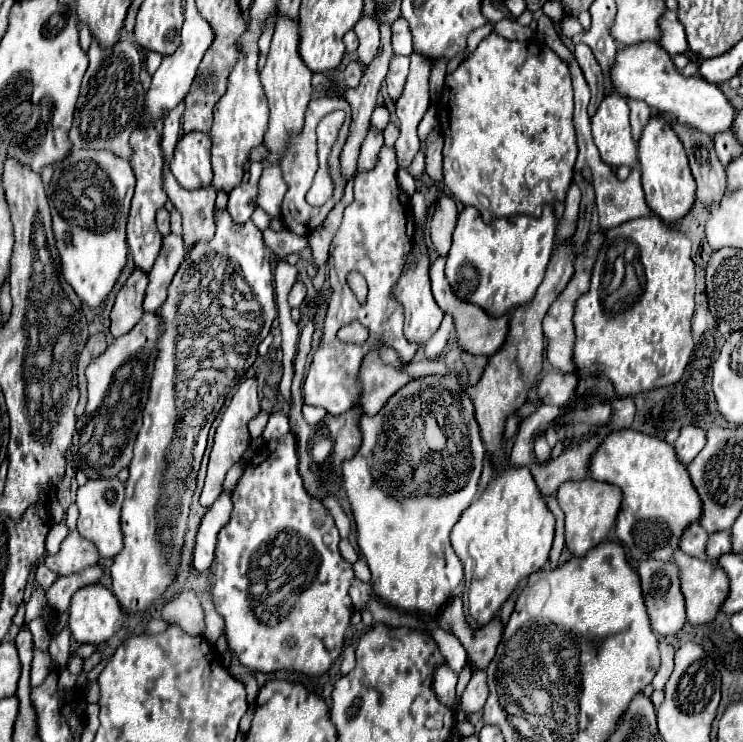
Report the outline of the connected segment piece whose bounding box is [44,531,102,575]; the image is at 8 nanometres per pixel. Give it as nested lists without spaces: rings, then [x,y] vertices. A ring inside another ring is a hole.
[[[78,531],[68,533],[56,555],[46,555],[44,563],[58,575],[72,575],[100,561],[100,553],[92,541],[80,537]]]

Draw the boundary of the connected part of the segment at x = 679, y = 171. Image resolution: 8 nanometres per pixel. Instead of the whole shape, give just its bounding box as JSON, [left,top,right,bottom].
[638,117,696,225]

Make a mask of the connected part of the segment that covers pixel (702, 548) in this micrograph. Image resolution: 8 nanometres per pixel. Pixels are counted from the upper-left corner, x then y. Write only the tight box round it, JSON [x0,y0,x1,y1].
[680,523,708,559]

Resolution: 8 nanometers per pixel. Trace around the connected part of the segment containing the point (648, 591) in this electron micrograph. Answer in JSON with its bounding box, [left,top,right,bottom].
[636,561,686,635]

